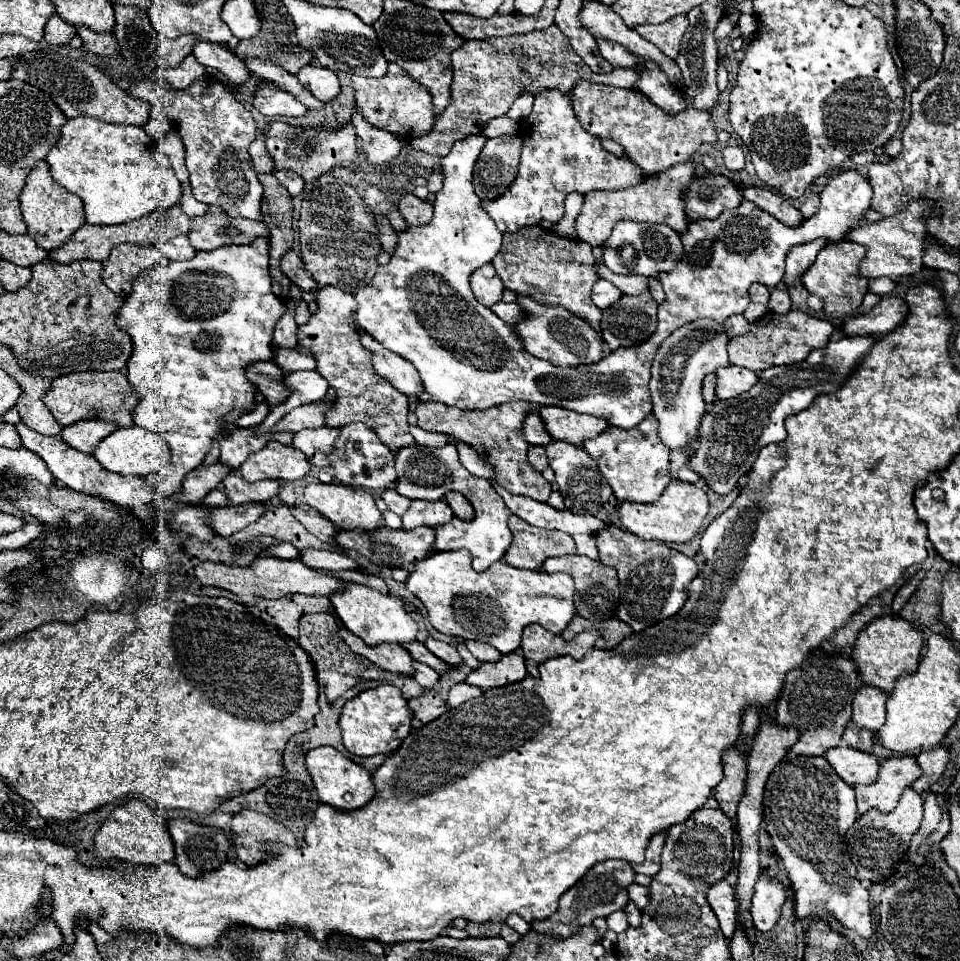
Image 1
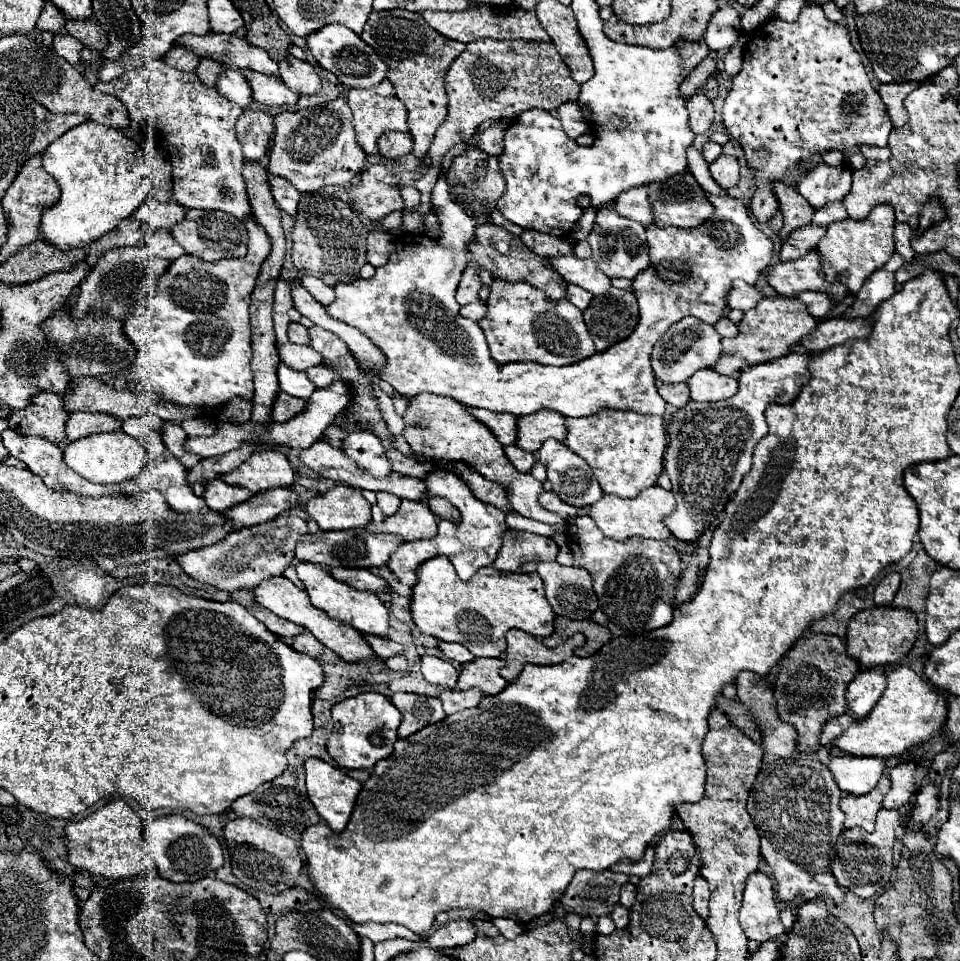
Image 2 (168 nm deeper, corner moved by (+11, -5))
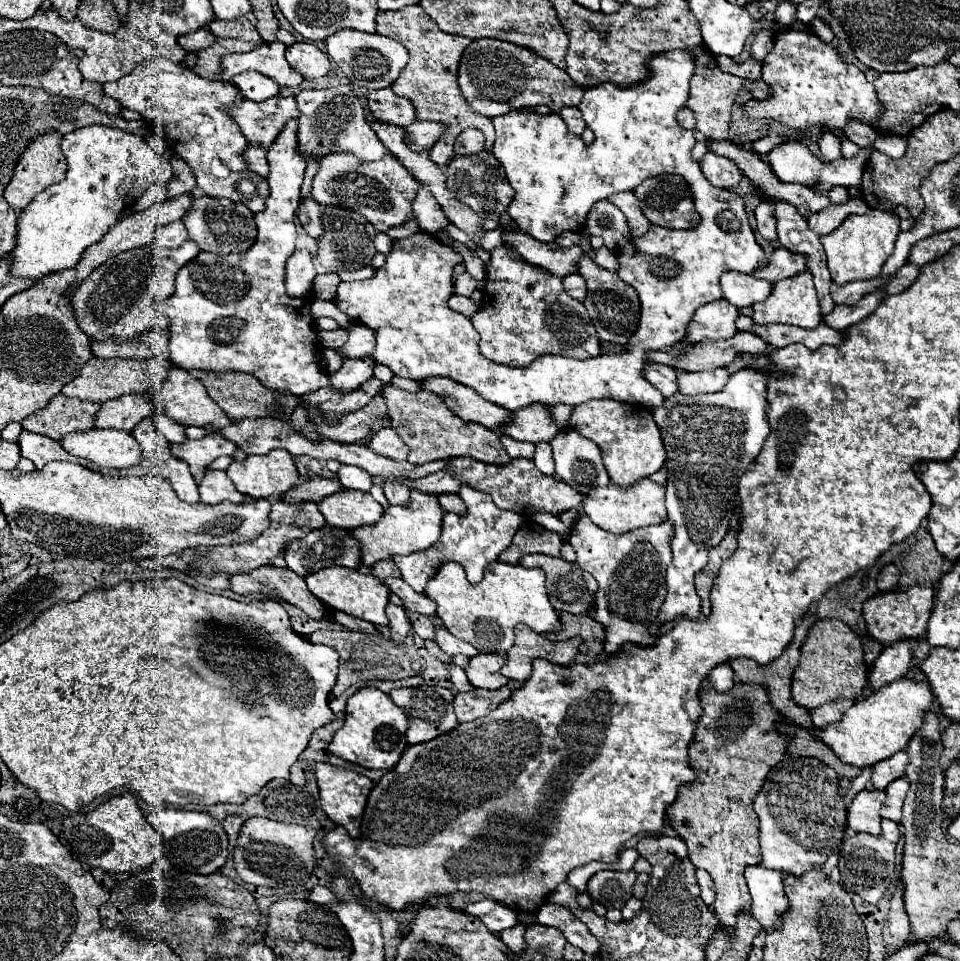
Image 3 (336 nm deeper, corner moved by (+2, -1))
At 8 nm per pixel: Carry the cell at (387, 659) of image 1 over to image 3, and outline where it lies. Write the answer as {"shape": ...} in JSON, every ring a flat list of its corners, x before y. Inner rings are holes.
{"shape":[[262,566,252,572,238,572,230,576,230,590,236,594,264,594,288,602,312,618,328,618,326,606,316,596,310,596,304,578,288,568]]}

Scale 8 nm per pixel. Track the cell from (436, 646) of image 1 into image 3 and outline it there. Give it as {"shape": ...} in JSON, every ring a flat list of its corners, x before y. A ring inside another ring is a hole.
{"shape":[[450,664,448,670,450,670,450,680,452,680,452,684,454,684,454,688,456,688,458,692,470,692,470,690,472,690,472,684,468,682,466,672,464,672,460,666]]}

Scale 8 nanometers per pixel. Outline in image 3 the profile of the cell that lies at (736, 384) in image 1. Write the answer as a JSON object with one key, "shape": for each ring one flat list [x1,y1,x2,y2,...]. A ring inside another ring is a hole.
{"shape":[[724,368,710,372,680,372,678,374,678,390,682,394,710,394,724,388,730,374]]}

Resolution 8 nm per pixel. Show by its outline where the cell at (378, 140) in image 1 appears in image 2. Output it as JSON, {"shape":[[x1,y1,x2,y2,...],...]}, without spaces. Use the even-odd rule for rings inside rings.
{"shape":[[387,132,377,142,379,156,387,160,397,160,413,150,413,138,403,132]]}

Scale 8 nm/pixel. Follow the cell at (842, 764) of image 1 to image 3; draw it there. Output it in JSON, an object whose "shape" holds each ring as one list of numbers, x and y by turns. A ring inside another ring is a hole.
{"shape":[[898,752,892,758,886,758,878,764,874,764,874,772,870,778,870,786,876,790,886,790,886,786,894,780,898,780,900,776,904,776,908,764,908,754,906,752]]}

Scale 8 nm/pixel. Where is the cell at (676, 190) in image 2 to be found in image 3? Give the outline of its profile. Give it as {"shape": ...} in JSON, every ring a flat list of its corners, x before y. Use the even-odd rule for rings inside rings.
{"shape":[[660,174,656,178,648,178,640,186,634,188,634,194,640,200,642,214,654,226,676,228,676,230,690,230,700,220,700,216,698,216,698,212,694,208,694,202,692,202,690,186,688,186,688,182,682,176,676,176,676,174]]}

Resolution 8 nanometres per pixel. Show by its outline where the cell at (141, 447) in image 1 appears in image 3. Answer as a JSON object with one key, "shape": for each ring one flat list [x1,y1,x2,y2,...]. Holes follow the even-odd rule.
{"shape":[[88,430,70,432,60,446,80,458,96,462,102,468,130,468,140,462,140,446,130,432,124,430]]}

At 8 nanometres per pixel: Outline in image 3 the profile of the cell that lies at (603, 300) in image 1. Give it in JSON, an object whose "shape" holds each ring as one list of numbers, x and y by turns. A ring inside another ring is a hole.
{"shape":[[580,274,564,276,564,290,576,300,584,300,586,298,586,282,584,282,584,278]]}

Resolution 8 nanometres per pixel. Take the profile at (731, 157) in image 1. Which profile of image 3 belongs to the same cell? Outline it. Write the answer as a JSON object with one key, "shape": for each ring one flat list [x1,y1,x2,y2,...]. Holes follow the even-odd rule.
{"shape":[[706,152,706,156,700,160,700,168,706,176,706,180,716,188,734,188,742,180,740,168,722,156,716,156,714,152]]}

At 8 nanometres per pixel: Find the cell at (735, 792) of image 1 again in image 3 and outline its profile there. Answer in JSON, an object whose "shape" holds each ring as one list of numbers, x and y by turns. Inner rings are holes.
{"shape":[[736,682,728,692,718,692,712,686,700,688,700,704,704,714,688,748,688,764,696,772,696,780,678,788,678,796,668,806,666,816,686,842,690,862,712,876,716,888,714,914,732,932,736,916,750,908,750,892,742,872,748,864,762,862,758,846,760,820,752,804,766,774,784,758,788,738,792,736,788,724,796,724,772,706,764,686,752,682],[776,722,782,722,780,730]]}

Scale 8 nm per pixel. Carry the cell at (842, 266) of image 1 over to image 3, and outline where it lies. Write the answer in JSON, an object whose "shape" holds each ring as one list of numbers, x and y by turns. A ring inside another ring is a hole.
{"shape":[[778,246,772,254,772,258,768,260,766,266,760,266,754,274,758,278,764,278,768,282,778,282,784,278,790,278,794,274,800,274,806,270,806,260,800,254,794,254,782,246]]}

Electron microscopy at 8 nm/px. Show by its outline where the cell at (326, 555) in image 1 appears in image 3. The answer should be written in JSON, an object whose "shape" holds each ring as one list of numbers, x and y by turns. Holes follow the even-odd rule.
{"shape":[[386,578,384,584,400,596,400,600,404,602,404,608,410,612,418,612,424,616,434,616,436,614,436,604,434,600,430,600,426,594,418,594,414,592,402,578]]}

